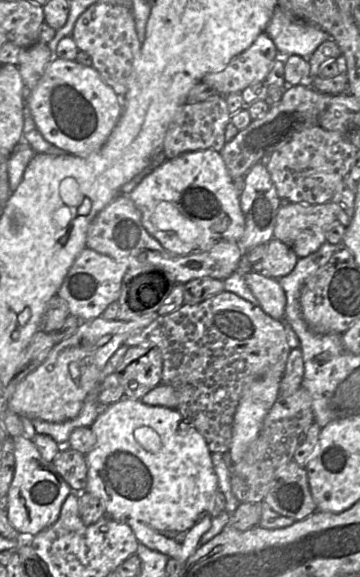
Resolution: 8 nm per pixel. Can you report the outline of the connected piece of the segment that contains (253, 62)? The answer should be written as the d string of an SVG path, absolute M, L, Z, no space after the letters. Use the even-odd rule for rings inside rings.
M263 32L245 51L233 57L223 71L208 73L201 82L211 85L224 97L241 93L246 87L266 79L277 51L273 40Z

